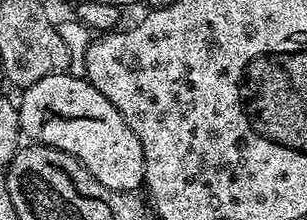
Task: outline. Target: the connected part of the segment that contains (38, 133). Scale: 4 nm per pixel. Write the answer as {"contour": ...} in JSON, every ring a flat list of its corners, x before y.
{"contour":[[56,72,53,76,34,82,29,88,23,89,21,100,18,100,20,110,20,130,29,141,45,144,51,148,62,150,68,156,74,157,84,165,86,170,102,186,115,192,135,193,144,183,144,155,142,142,134,138,134,130,126,126,122,114,114,110,114,106,84,76,73,76,68,72]]}

